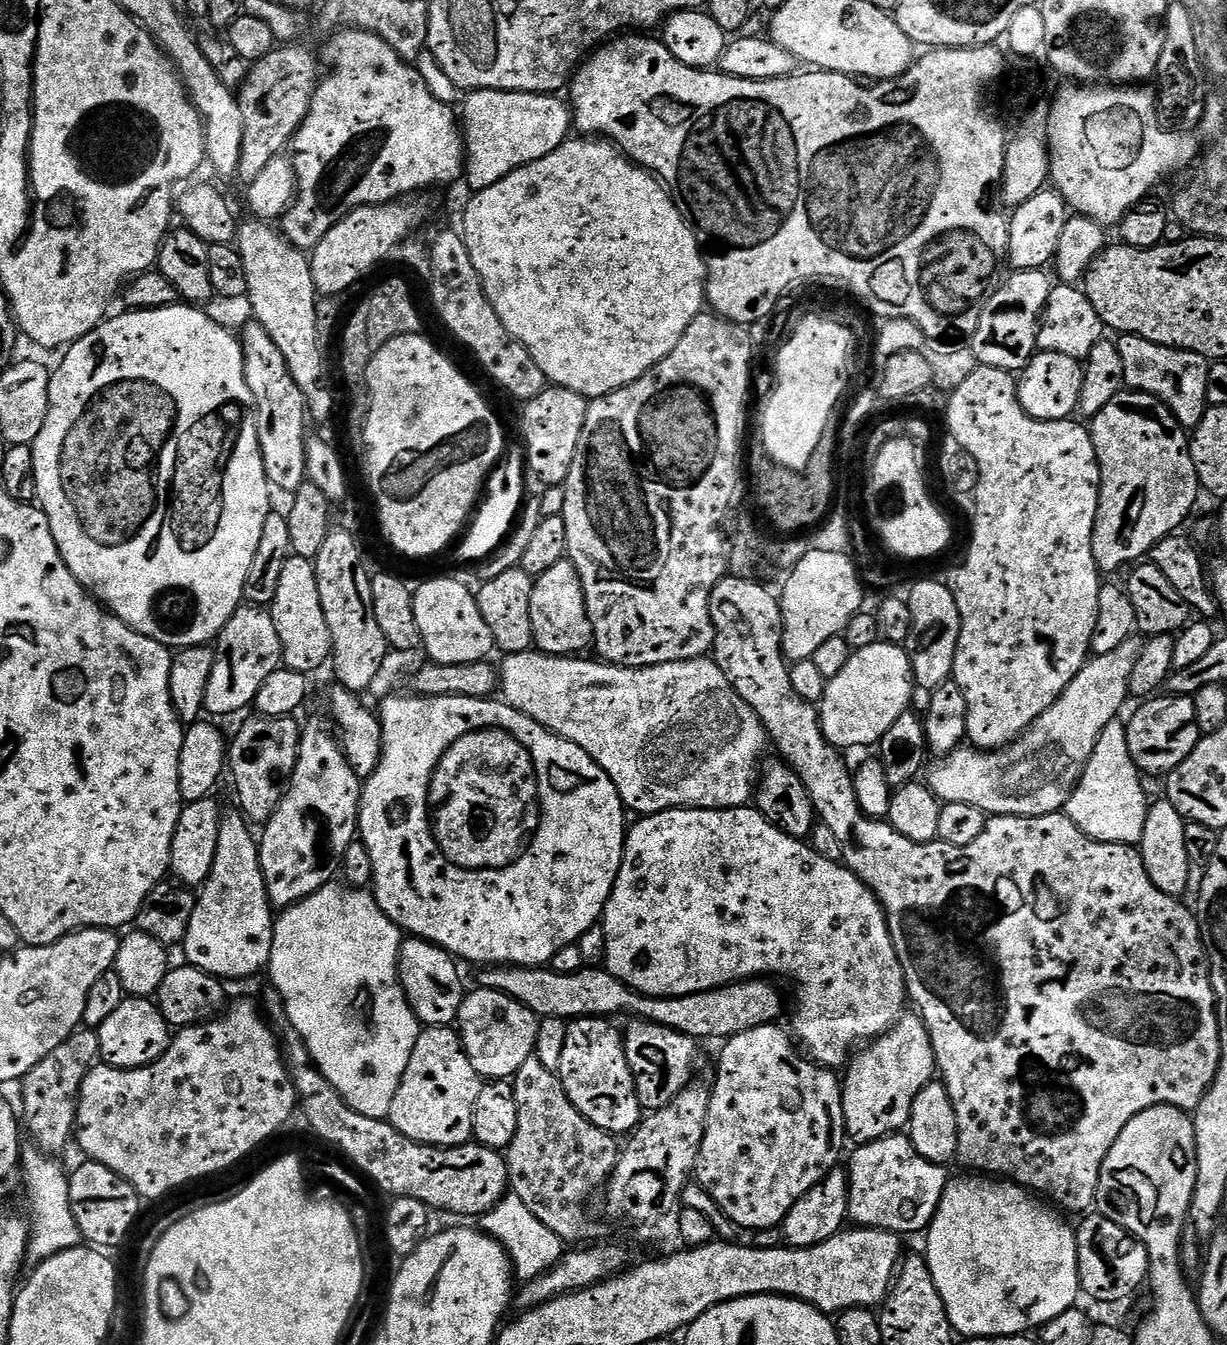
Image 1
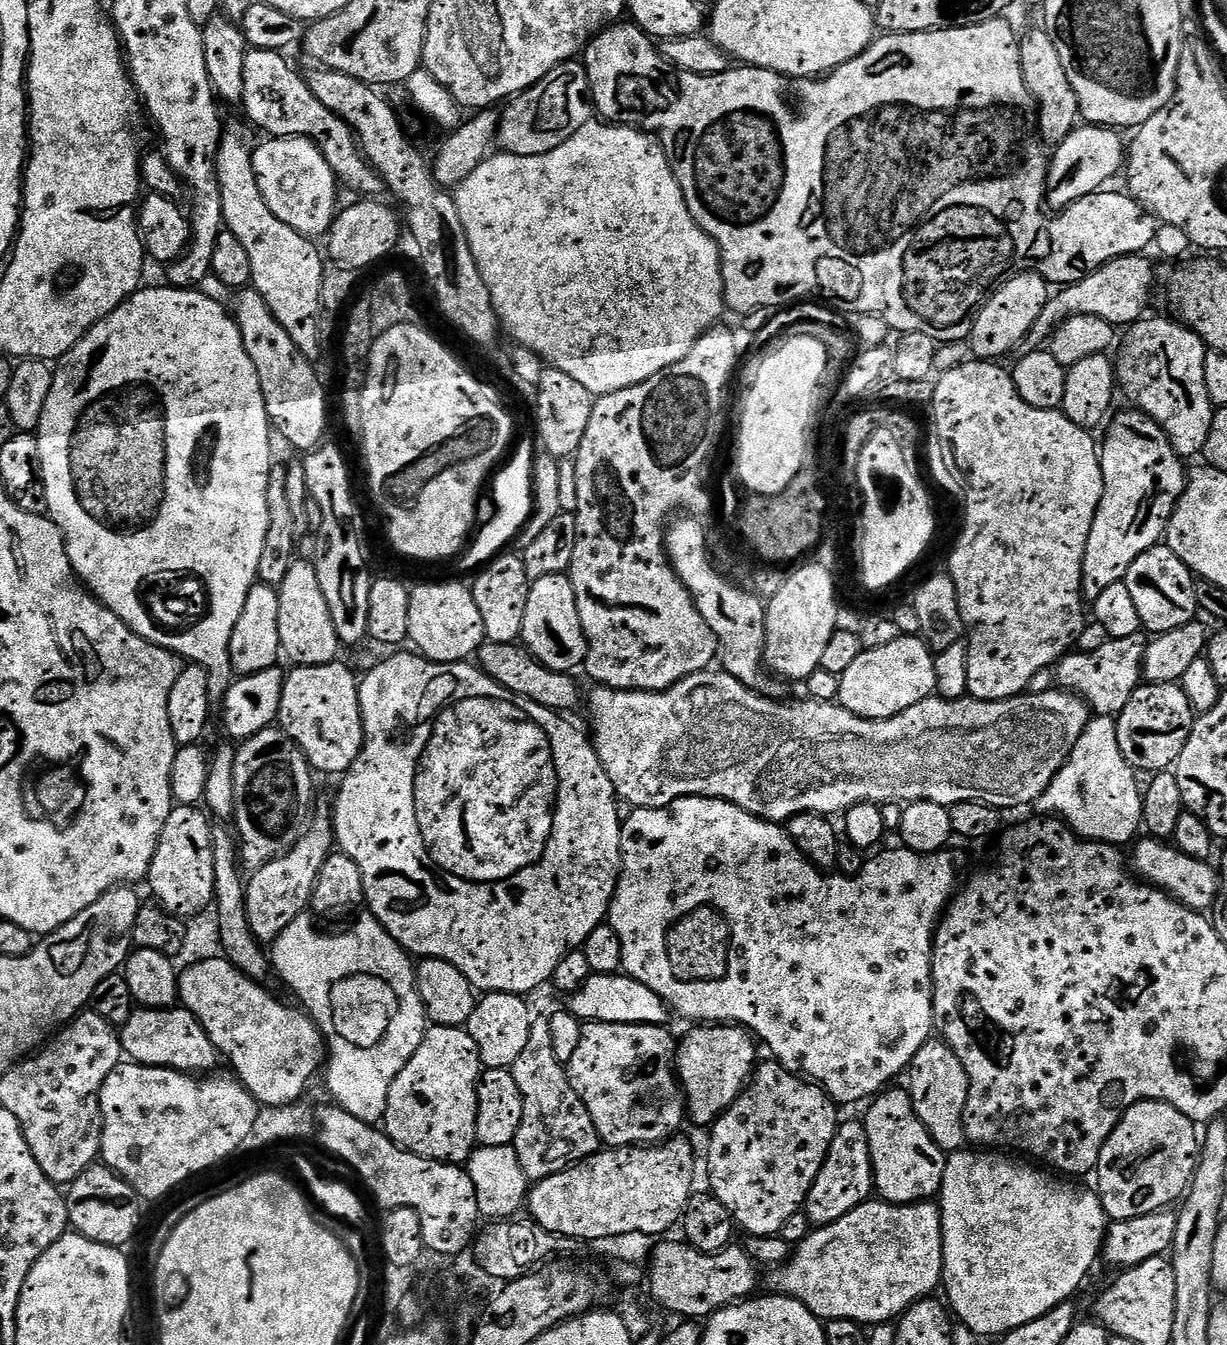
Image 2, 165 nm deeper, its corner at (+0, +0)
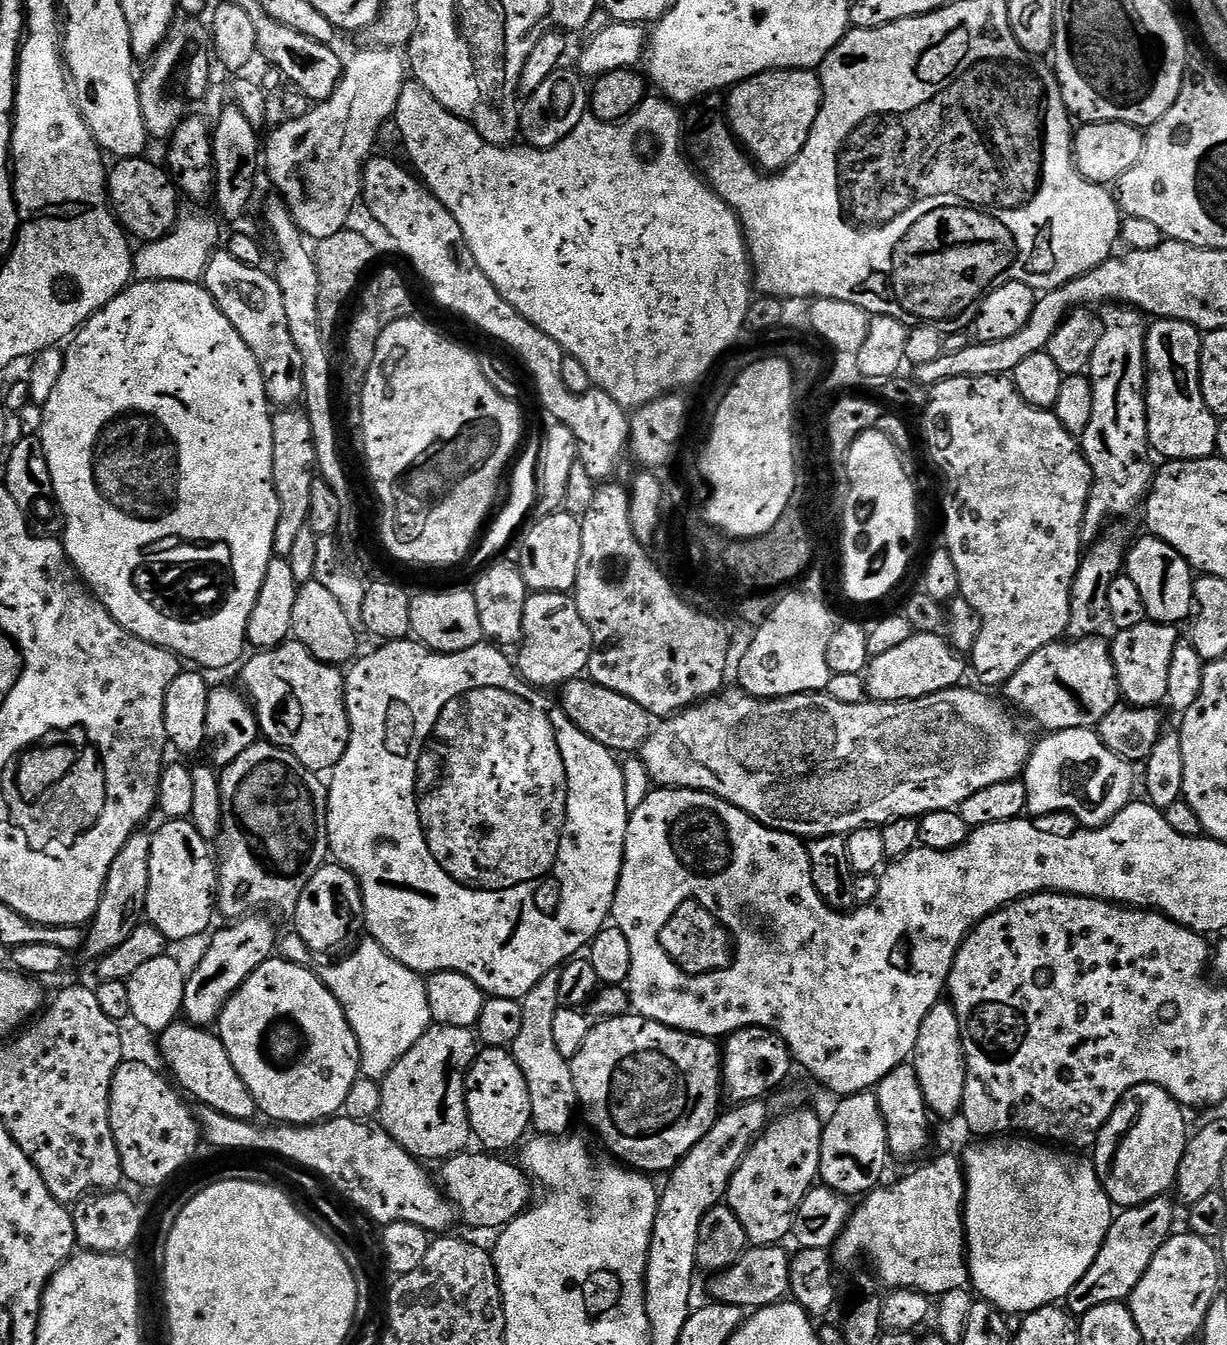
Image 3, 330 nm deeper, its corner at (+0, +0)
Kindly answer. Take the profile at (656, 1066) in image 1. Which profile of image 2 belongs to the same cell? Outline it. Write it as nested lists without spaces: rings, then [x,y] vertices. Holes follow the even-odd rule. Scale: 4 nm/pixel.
[[[723,1023],[693,1028],[684,1040],[682,1036],[676,1049],[676,1074],[684,1090],[687,1119],[711,1126],[747,1088],[758,1063],[758,1044],[753,1033],[743,1026]]]

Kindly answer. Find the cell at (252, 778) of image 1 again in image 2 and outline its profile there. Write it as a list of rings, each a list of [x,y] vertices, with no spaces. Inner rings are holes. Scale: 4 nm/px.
[[[278,726],[254,734],[237,747],[234,825],[238,833],[238,856],[245,869],[255,870],[274,862],[302,839],[314,812],[312,776],[313,769],[308,767],[300,747]]]

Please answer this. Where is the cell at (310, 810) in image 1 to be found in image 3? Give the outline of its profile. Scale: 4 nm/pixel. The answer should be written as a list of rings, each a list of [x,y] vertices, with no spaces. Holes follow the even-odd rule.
[[[264,914],[242,916],[239,920],[229,923],[218,932],[211,933],[212,941],[205,956],[187,973],[184,981],[184,1010],[183,1015],[187,1023],[197,1026],[212,1026],[220,1019],[220,1011],[226,1006],[226,1002],[244,985],[246,978],[258,970],[267,960],[273,959],[278,948],[278,935],[276,928],[267,920]]]

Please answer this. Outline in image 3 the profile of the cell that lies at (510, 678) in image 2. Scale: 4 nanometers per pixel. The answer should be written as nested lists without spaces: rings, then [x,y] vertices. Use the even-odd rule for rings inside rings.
[[[577,678],[563,685],[564,700],[562,707],[565,714],[594,742],[606,746],[613,754],[620,752],[639,753],[648,737],[654,731],[654,718],[638,702],[630,702],[626,694],[618,694],[614,690],[606,690],[606,686],[596,684],[591,678]]]

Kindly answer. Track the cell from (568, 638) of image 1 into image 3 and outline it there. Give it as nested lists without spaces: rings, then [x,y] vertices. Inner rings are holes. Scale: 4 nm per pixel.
[[[532,592],[526,602],[526,614],[522,614],[522,634],[520,635],[518,651],[520,651],[520,664],[518,660],[518,671],[527,684],[531,684],[537,689],[549,690],[548,688],[556,687],[556,689],[559,689],[561,686],[569,684],[570,681],[583,677],[588,671],[588,659],[592,653],[592,639],[590,638],[590,630],[586,626],[586,622],[582,622],[582,614],[578,614],[578,606],[576,605],[575,599],[573,599],[571,595],[563,592]]]

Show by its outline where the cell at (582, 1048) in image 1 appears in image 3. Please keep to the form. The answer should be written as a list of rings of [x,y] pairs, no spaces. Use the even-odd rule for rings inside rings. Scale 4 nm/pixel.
[[[629,1014],[613,1020],[601,1020],[589,1027],[582,1050],[570,1061],[574,1090],[579,1107],[588,1115],[604,1144],[621,1165],[637,1172],[671,1173],[702,1138],[714,1127],[721,1115],[722,1048],[711,1036],[680,1032],[644,1016]]]

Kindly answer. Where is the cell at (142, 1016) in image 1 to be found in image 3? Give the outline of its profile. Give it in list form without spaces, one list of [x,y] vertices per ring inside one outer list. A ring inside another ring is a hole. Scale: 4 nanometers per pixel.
[[[177,1022],[159,1033],[158,1040],[160,1056],[164,1059],[165,1066],[172,1071],[171,1079],[185,1093],[188,1091],[197,1100],[197,1105],[213,1108],[230,1118],[251,1121],[257,1119],[258,1109],[254,1098],[242,1082],[238,1070],[234,1070],[234,1062],[230,1062],[230,1054],[226,1054],[226,1046],[215,1031],[204,1026]]]

